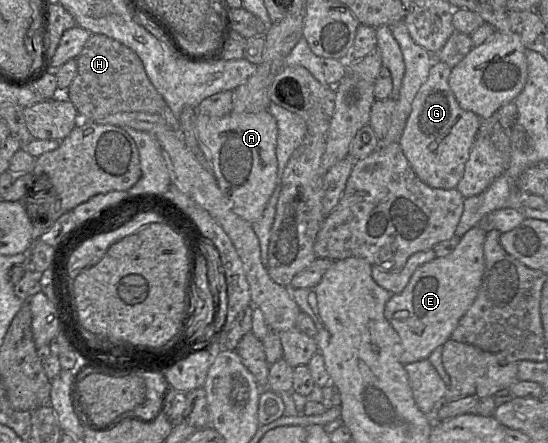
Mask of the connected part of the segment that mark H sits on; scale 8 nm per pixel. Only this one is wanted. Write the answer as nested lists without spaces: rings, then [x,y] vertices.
[[[91,34],[77,61],[77,73],[65,92],[76,107],[81,120],[100,120],[117,112],[160,114],[166,106],[164,98],[149,80],[137,54],[117,40],[103,34]]]

